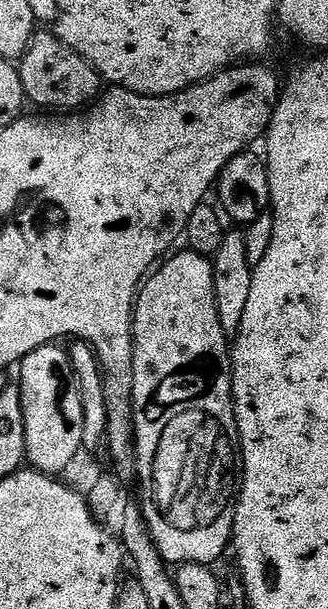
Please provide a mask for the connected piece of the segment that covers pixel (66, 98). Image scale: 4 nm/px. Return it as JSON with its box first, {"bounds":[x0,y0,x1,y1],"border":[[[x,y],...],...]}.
{"bounds":[18,33,102,112],"border":[[[33,33],[28,51],[18,62],[25,99],[31,105],[33,102],[34,105],[41,106],[44,109],[41,111],[44,112],[83,111],[89,104],[95,103],[101,93],[102,79],[100,75],[84,57],[75,54],[66,44],[62,44],[55,33],[40,33]]]}

